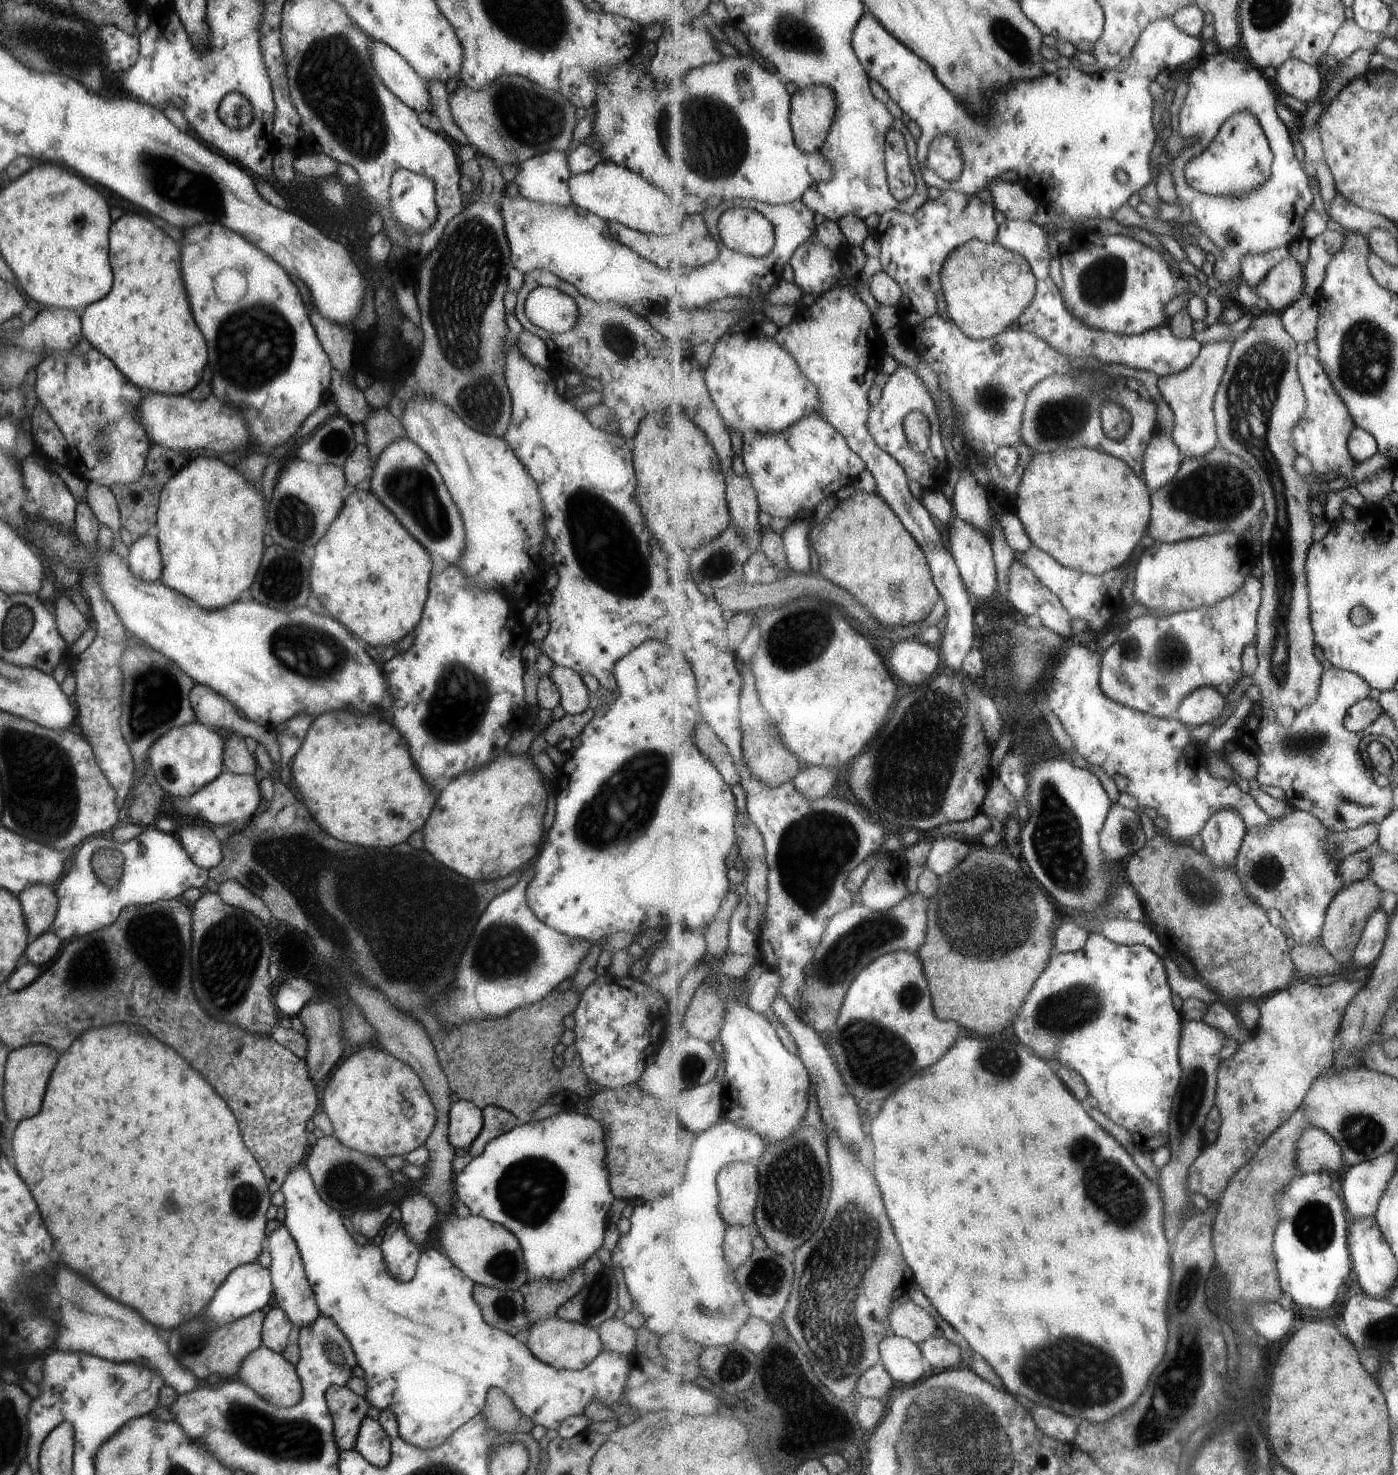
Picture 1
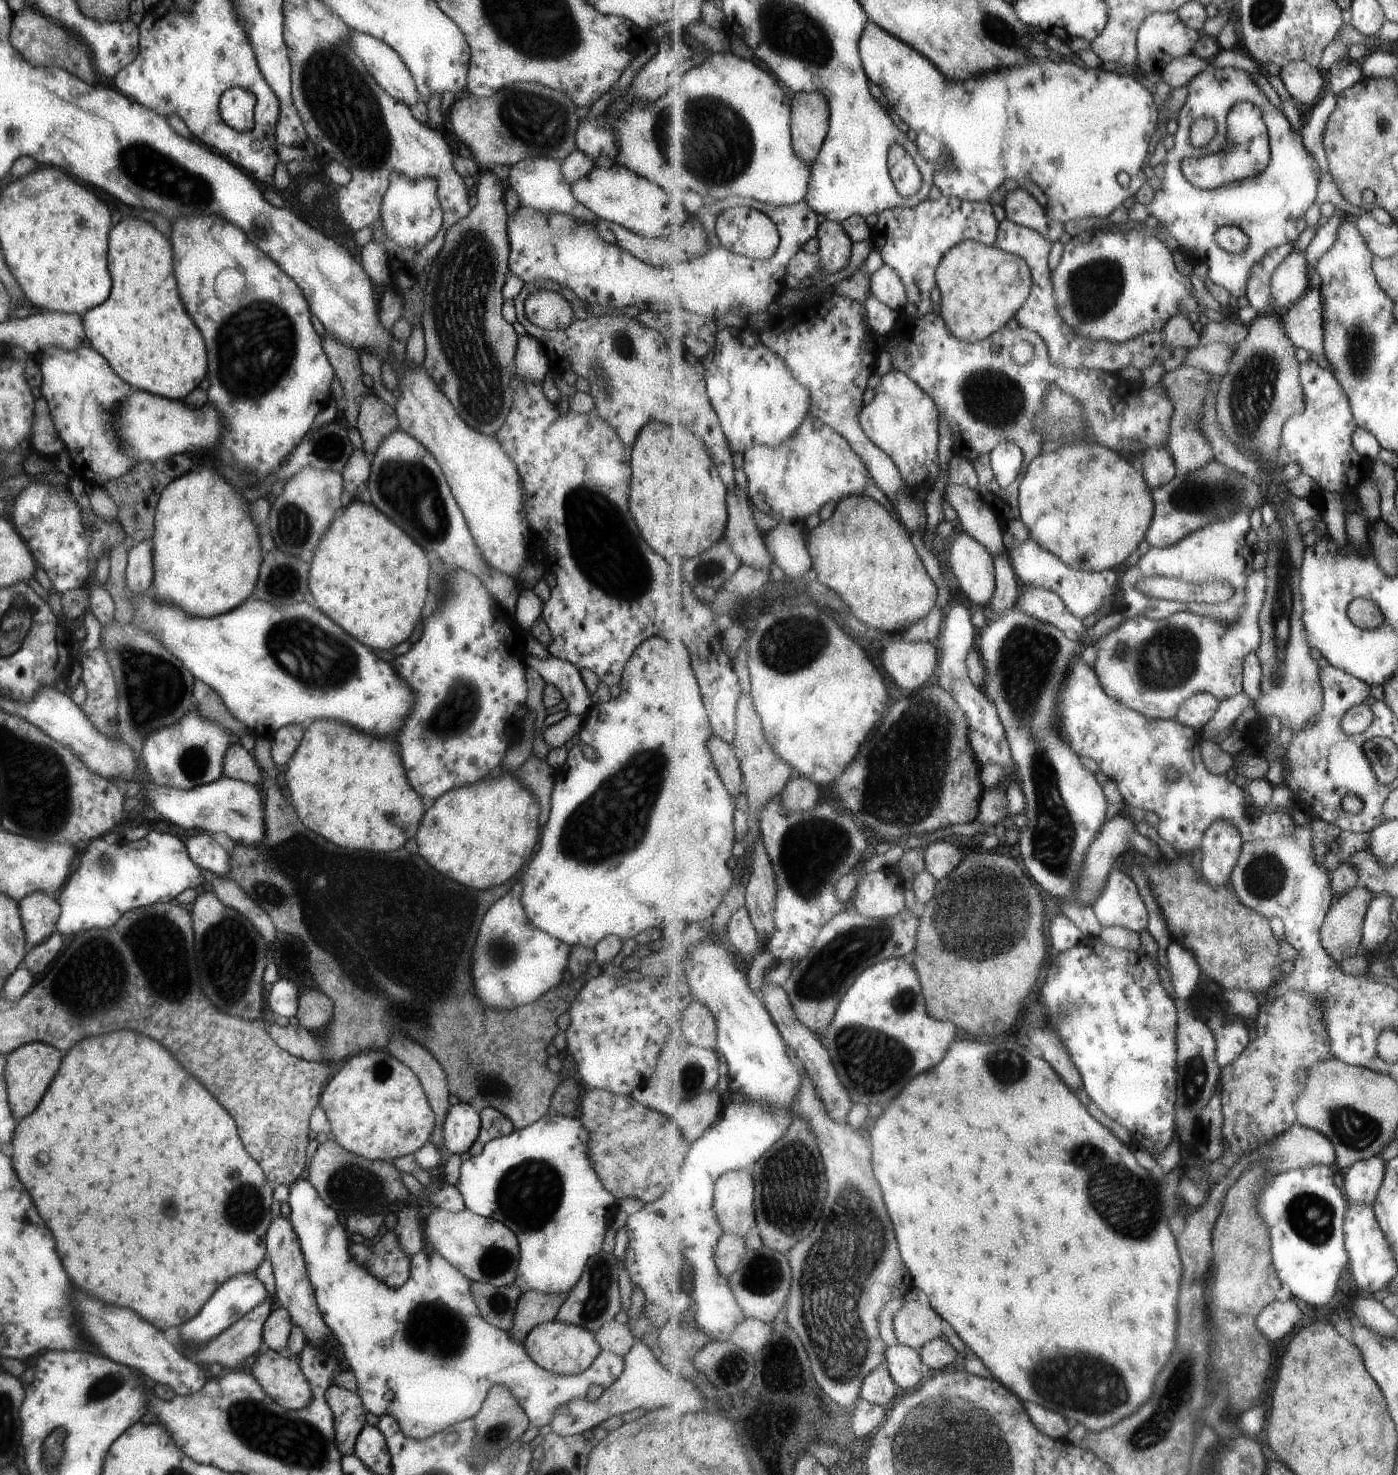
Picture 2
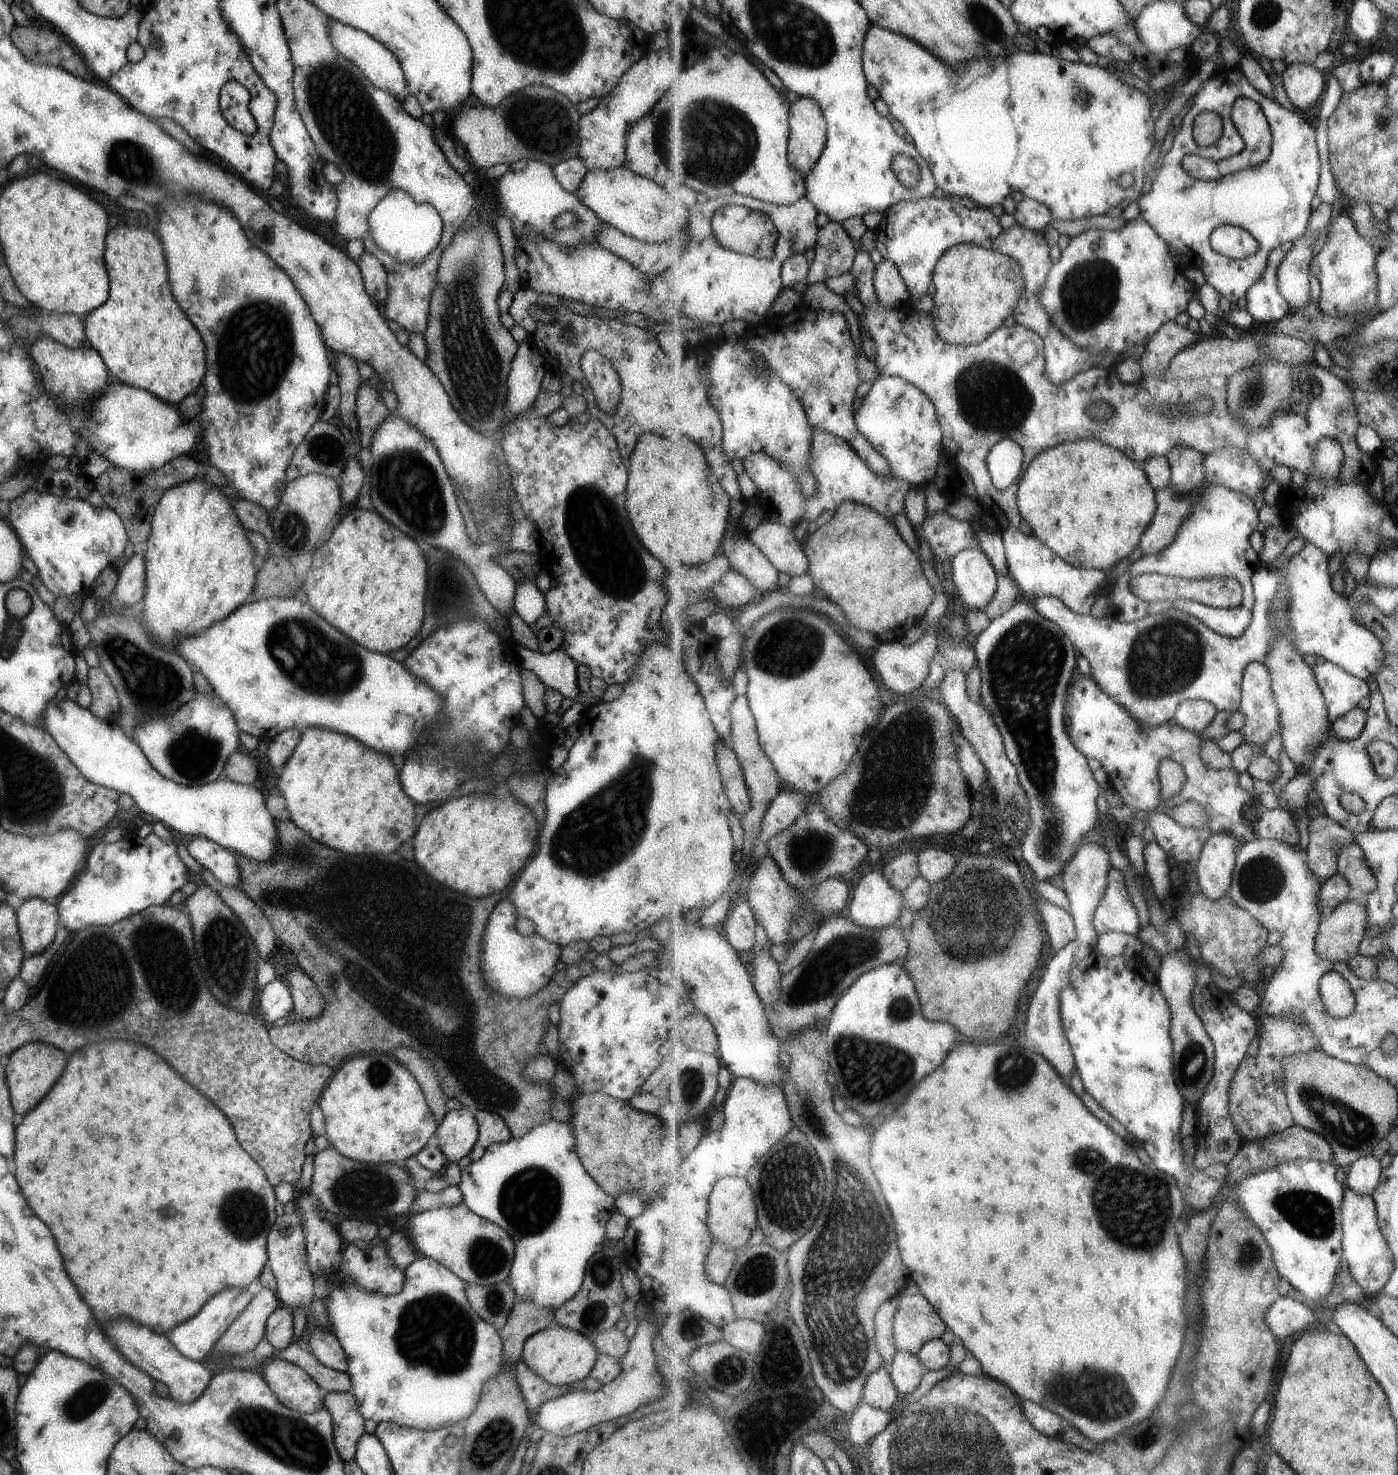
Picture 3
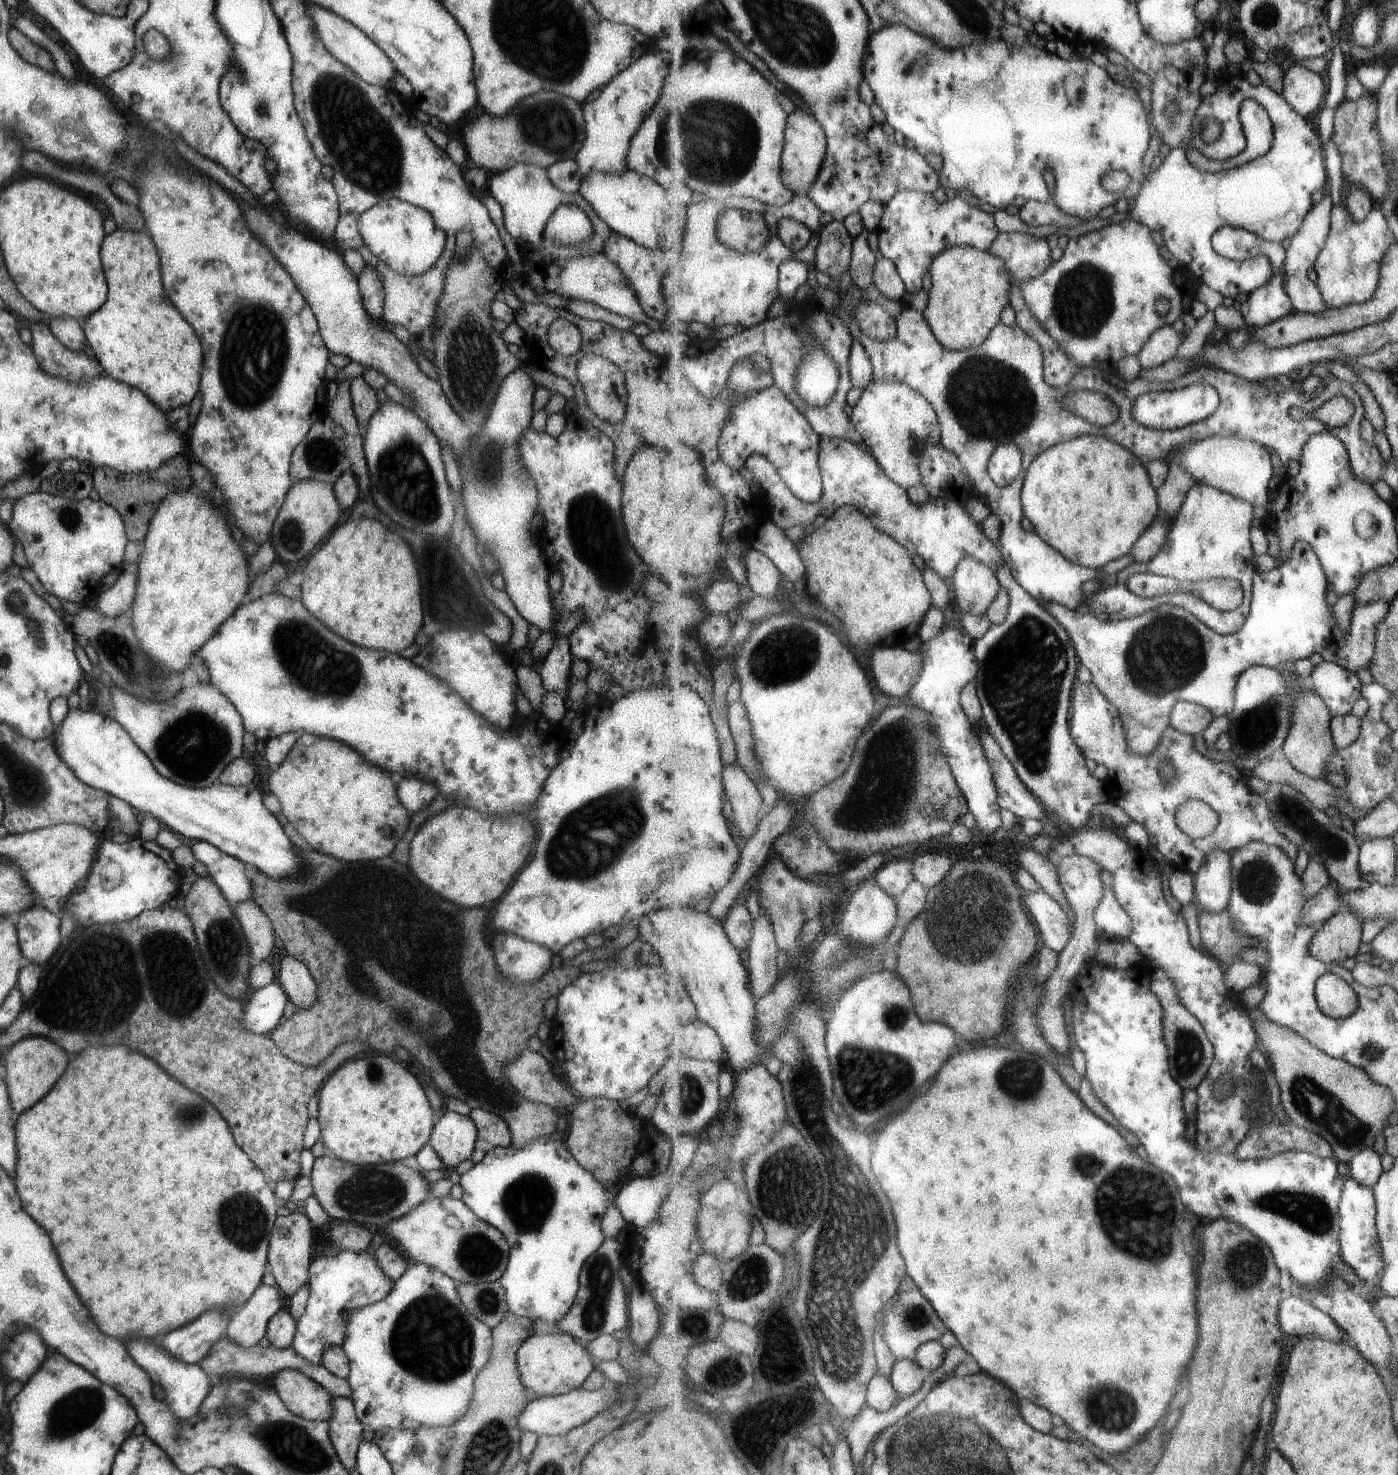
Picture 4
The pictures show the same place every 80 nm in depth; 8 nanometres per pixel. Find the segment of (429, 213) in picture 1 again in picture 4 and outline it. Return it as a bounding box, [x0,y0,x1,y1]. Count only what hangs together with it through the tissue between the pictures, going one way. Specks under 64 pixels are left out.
[355,197,445,277]

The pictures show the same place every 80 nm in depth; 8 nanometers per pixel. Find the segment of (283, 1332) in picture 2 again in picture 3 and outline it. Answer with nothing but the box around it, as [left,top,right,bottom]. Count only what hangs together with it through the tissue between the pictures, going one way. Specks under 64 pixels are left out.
[264,1304,293,1350]

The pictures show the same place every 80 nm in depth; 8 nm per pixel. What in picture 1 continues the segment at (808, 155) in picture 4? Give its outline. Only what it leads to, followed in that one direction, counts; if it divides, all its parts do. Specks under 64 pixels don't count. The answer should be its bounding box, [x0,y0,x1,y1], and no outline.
[791,85,838,152]

